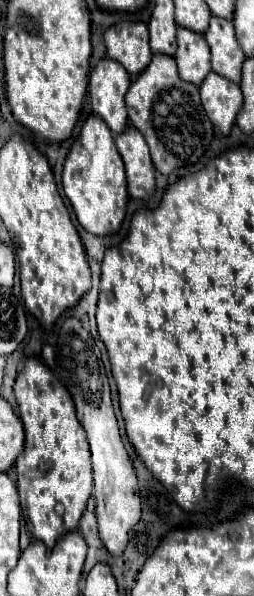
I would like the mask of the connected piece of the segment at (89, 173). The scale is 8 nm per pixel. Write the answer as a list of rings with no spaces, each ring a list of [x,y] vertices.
[[[97,115],[87,117],[77,143],[67,153],[67,159],[63,163],[63,191],[71,201],[73,211],[85,231],[93,235],[119,231],[127,205],[125,169],[119,151],[115,149],[111,129]]]

